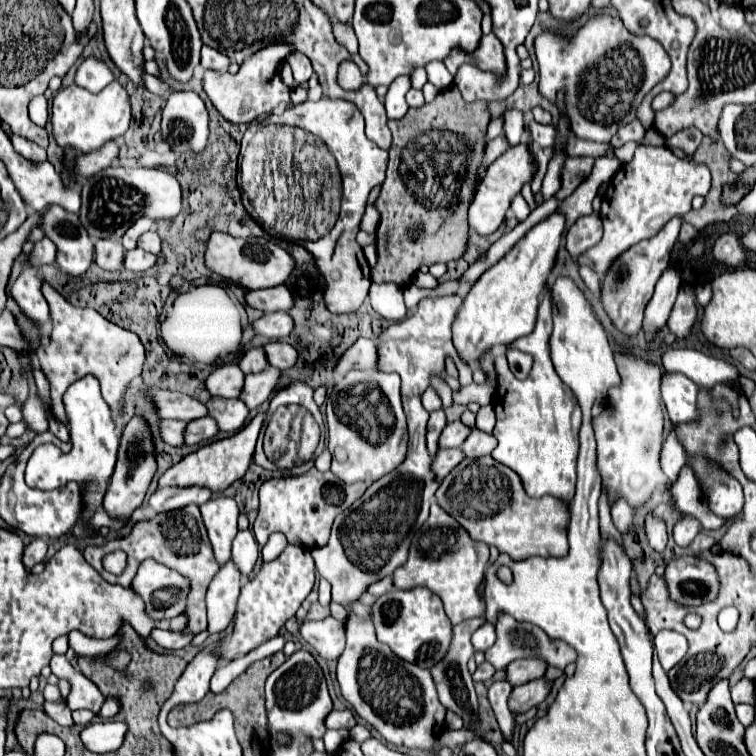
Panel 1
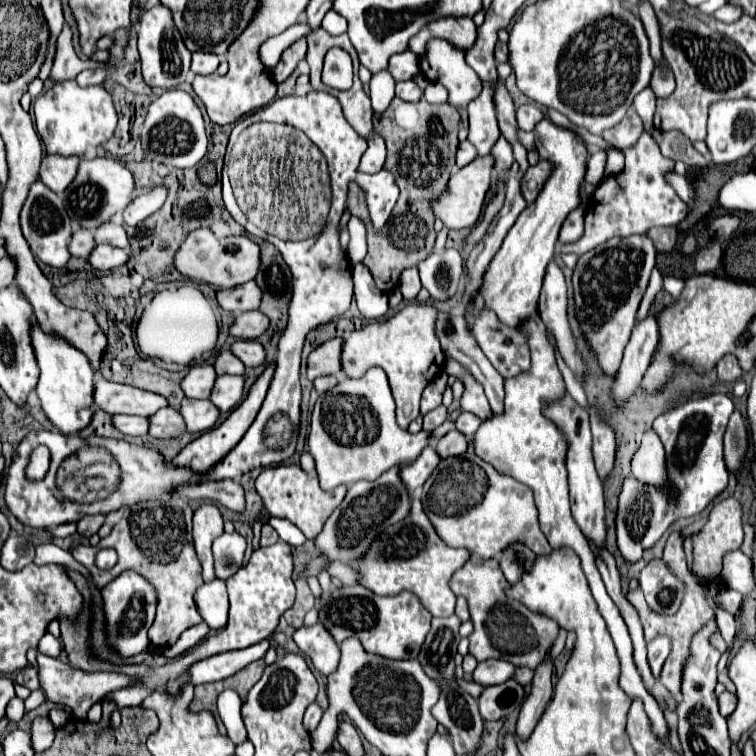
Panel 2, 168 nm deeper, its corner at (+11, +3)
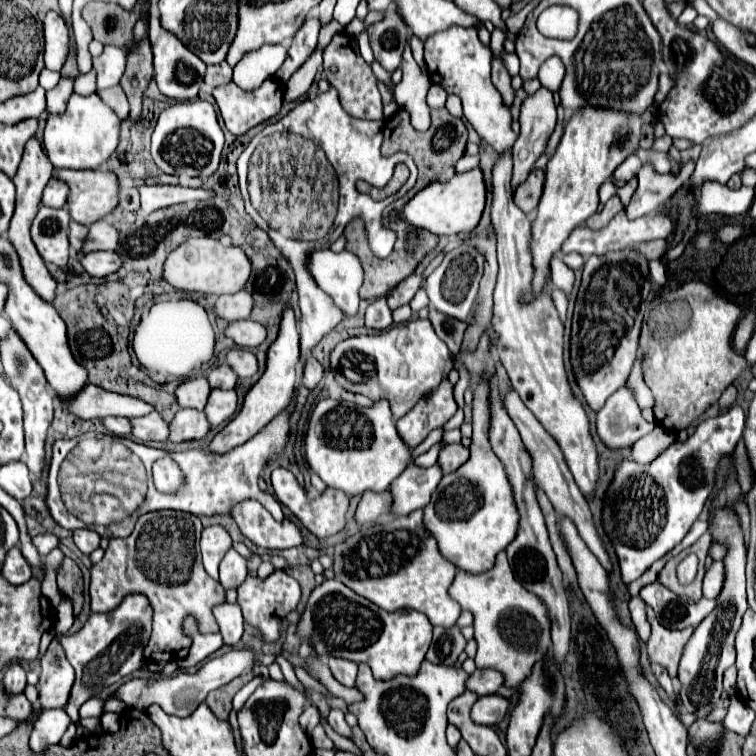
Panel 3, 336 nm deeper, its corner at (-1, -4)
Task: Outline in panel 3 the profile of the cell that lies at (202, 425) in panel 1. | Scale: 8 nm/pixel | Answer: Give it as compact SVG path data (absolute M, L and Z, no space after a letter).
M152 411L150 415L144 415L140 419L130 419L134 425L134 437L142 443L146 441L168 441L170 429L168 429L168 421L162 419L162 415L158 411Z

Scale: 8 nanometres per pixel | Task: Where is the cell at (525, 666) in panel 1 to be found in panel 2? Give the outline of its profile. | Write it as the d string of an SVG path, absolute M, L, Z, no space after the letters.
M484 660L484 662L478 662L476 670L472 672L472 680L480 686L494 686L512 678L514 670L516 666L512 666L506 660Z

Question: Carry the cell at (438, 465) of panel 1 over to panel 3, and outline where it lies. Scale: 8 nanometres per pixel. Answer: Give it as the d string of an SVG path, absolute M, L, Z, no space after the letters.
M410 465L408 471L404 471L400 479L396 479L396 483L392 483L390 487L394 495L392 513L400 517L416 509L424 509L430 501L432 491L438 487L442 475L444 473L440 465L432 465L432 467Z

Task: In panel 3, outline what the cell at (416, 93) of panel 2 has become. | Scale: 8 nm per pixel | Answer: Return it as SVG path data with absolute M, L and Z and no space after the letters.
M432 85L430 87L430 91L428 91L428 95L426 95L426 105L430 107L430 109L438 109L438 107L444 107L444 103L446 103L446 91L440 87L440 85Z

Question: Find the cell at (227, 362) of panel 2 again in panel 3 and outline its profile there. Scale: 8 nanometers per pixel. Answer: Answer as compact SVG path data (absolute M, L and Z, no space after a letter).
M224 363L224 365L210 371L208 381L212 383L212 387L218 387L218 389L234 389L238 383L238 375L232 371L230 365Z

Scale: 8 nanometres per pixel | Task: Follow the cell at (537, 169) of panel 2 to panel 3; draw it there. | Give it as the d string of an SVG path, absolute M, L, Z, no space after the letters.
M534 169L530 171L528 179L516 189L514 193L514 203L526 213L526 215L534 215L538 201L542 197L544 191L544 169Z

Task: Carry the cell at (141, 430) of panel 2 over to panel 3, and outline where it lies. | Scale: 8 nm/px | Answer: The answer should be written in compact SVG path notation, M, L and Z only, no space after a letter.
M108 417L102 423L116 437L132 437L132 423L130 423L130 419L124 419L124 417Z

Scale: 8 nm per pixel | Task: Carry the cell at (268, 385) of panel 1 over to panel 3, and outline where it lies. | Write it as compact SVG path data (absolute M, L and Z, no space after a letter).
M214 389L208 397L208 405L204 407L204 413L208 415L208 421L212 427L228 423L238 409L238 393L226 391L226 389Z

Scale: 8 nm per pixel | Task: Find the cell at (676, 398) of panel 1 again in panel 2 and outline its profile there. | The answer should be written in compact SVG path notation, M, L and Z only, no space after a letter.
M712 394L688 400L654 420L652 428L662 438L666 450L668 488L658 490L648 484L630 484L630 476L624 478L616 512L616 544L626 562L638 562L644 550L652 548L672 522L700 514L710 500L726 488L728 470L722 456L722 436L732 410L734 404L726 394Z

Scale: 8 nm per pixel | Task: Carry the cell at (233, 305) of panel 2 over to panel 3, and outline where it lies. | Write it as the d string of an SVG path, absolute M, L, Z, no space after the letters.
M238 291L234 295L220 295L214 303L214 309L218 311L218 315L230 323L248 319L248 315L252 313L252 307L254 307L254 297L250 291Z

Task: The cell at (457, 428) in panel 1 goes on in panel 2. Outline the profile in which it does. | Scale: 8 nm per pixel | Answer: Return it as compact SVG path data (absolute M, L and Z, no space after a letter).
M370 368L362 378L344 378L336 388L322 394L312 410L308 450L312 452L320 488L334 490L340 484L376 480L394 466L406 466L432 444L428 432L410 434L400 430L394 416L394 398L382 368Z

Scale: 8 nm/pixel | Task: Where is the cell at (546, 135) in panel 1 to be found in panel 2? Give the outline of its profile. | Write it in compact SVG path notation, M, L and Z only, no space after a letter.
M546 118L538 122L536 132L536 148L540 152L540 158L552 162L552 174L540 190L540 196L524 208L516 224L506 234L502 248L490 262L490 268L484 276L484 286L478 294L478 298L484 298L484 306L492 308L498 314L500 322L506 326L518 326L528 314L536 312L542 278L548 262L554 256L554 244L558 240L560 226L566 216L580 204L580 188L586 174L588 150L578 134L560 128Z

